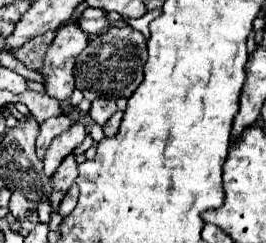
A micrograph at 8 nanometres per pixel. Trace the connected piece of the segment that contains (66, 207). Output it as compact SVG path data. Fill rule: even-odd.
M73 184L71 190L65 194L65 198L63 198L61 206L59 206L59 214L61 214L63 218L73 212L73 208L75 208L75 204L77 204L77 196L79 196L77 192L79 192L79 188L77 188L77 184Z

